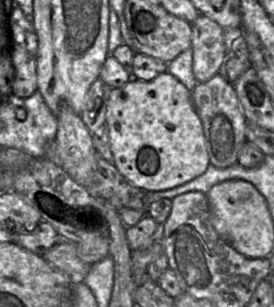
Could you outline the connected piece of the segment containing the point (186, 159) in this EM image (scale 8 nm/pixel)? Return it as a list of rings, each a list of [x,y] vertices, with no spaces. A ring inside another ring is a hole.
[[[167,71],[151,80],[131,78],[123,86],[111,88],[105,124],[115,167],[144,191],[180,186],[203,174],[210,164],[202,121],[191,92]]]

